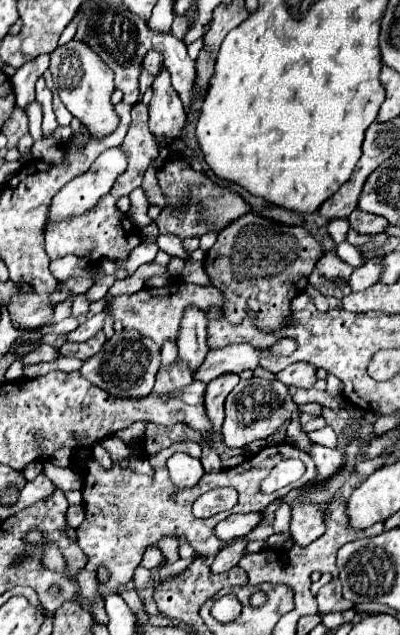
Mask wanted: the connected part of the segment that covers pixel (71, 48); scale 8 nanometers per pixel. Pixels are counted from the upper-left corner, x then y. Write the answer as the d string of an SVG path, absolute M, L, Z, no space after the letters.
M73 39L67 45L57 47L51 53L49 71L53 73L53 81L59 89L61 101L65 103L69 113L83 123L91 137L101 139L117 129L119 115L115 113L115 107L111 103L111 95L115 91L113 71L85 43Z

